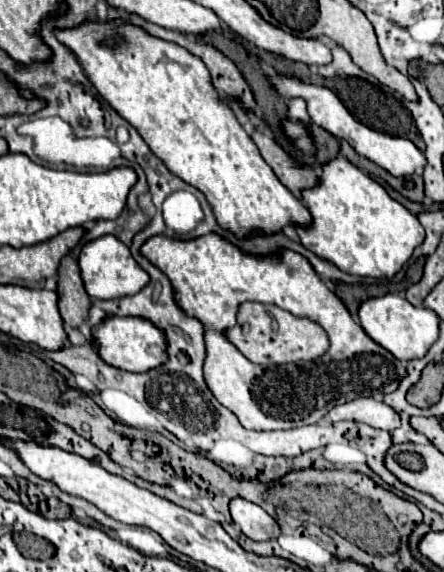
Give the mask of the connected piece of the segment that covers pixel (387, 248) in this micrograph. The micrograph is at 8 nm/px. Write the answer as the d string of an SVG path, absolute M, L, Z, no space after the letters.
M344 156L322 166L320 184L304 190L306 208L312 214L312 226L296 228L302 244L318 258L332 262L352 276L392 278L412 256L414 248L426 238L418 218Z

